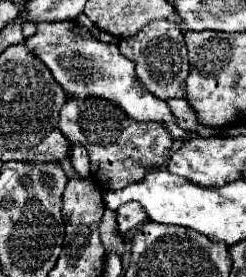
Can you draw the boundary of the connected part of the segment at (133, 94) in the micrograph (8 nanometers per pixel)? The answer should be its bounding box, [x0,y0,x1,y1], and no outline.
[25,21,187,137]

